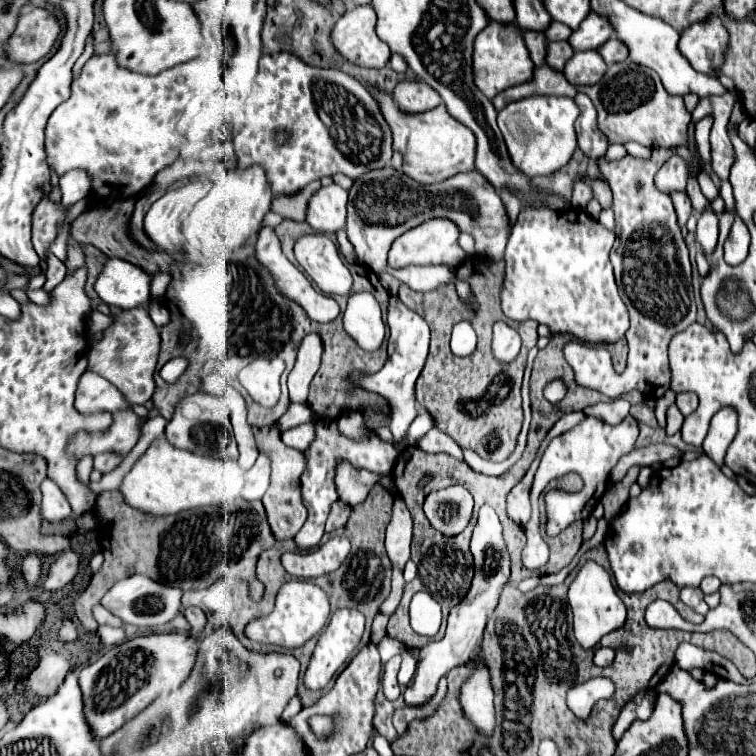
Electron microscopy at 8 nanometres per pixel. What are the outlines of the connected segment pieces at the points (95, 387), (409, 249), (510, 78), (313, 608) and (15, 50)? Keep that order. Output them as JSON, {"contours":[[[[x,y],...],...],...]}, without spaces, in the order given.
{"contours":[[[[85,371],[79,379],[79,387],[75,393],[75,409],[81,415],[93,413],[115,415],[117,411],[127,411],[129,403],[107,379],[95,375],[93,371]]],[[[433,217],[421,223],[417,229],[409,229],[405,235],[395,239],[389,251],[389,267],[401,269],[407,265],[439,265],[447,263],[451,267],[459,267],[465,261],[465,251],[459,245],[459,227],[447,217]]],[[[491,21],[489,27],[485,27],[485,31],[481,31],[481,35],[477,35],[477,43],[475,43],[475,51],[473,51],[473,73],[475,73],[477,87],[489,99],[493,99],[497,93],[501,93],[509,87],[531,81],[533,69],[535,69],[535,65],[531,61],[525,41],[523,41],[523,31],[517,23]]],[[[291,581],[281,587],[273,611],[247,625],[245,635],[249,635],[253,641],[279,645],[283,649],[295,649],[301,647],[313,635],[317,635],[326,626],[327,619],[329,619],[327,595],[311,581]]],[[[41,7],[27,11],[19,19],[11,43],[7,43],[9,57],[23,65],[39,61],[55,47],[55,41],[63,37],[63,31],[65,23],[55,17],[53,11]]]]}

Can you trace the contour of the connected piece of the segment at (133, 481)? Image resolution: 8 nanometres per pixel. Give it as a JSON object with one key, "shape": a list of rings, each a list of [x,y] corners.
{"shape":[[[159,437],[125,475],[121,483],[121,493],[125,495],[125,501],[135,509],[153,515],[173,515],[193,507],[221,505],[225,501],[225,495],[233,495],[243,485],[245,471],[235,459],[215,459],[175,449],[165,441],[165,437]]]}

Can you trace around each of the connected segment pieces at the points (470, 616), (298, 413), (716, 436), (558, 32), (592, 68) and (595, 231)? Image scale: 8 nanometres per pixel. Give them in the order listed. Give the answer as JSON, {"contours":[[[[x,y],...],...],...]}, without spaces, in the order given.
{"contours":[[[[489,505],[481,507],[481,511],[479,511],[479,519],[477,519],[477,525],[475,525],[473,537],[471,537],[471,553],[473,553],[473,561],[475,561],[475,575],[473,575],[471,587],[469,587],[465,599],[449,611],[445,637],[441,641],[427,643],[421,649],[417,673],[403,693],[405,705],[409,705],[409,707],[421,707],[421,705],[429,703],[437,691],[441,677],[445,677],[451,669],[469,661],[469,657],[475,653],[475,649],[479,647],[479,643],[483,639],[485,623],[487,623],[489,615],[495,611],[503,587],[509,583],[511,559],[509,559],[507,545],[503,539],[503,527],[497,519],[497,513]]],[[[291,403],[289,411],[279,419],[279,429],[287,431],[291,427],[297,427],[301,423],[313,421],[313,411],[305,403]]],[[[723,407],[711,419],[711,427],[709,427],[709,433],[705,437],[703,451],[717,465],[721,465],[725,451],[731,445],[735,435],[737,435],[737,411],[733,407]]],[[[553,21],[553,23],[549,25],[549,29],[545,31],[545,37],[547,37],[549,41],[567,41],[567,39],[571,37],[571,33],[573,33],[571,27],[565,27],[563,23]]],[[[577,51],[573,59],[565,65],[563,73],[571,83],[577,85],[593,85],[597,83],[607,71],[607,63],[599,51]]],[[[521,209],[519,231],[511,231],[505,249],[505,285],[501,291],[503,313],[513,321],[533,319],[549,325],[551,333],[573,333],[581,341],[611,343],[625,335],[629,327],[629,315],[625,303],[619,297],[609,251],[615,243],[615,233],[593,221],[585,211],[577,209]]]]}

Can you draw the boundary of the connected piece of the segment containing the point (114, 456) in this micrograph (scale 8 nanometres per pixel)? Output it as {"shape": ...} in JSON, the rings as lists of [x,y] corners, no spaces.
{"shape":[[[99,453],[95,457],[93,469],[99,469],[101,473],[109,473],[111,469],[115,469],[119,463],[123,461],[123,457],[119,453]]]}

